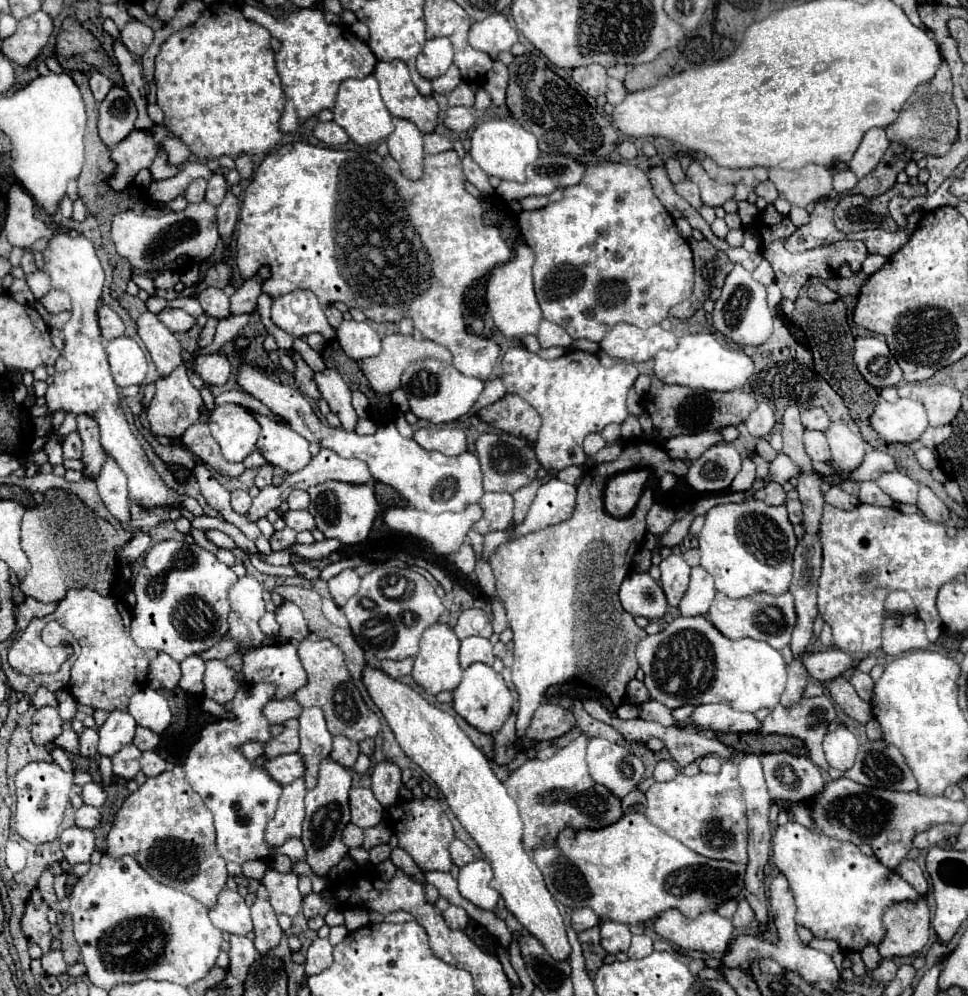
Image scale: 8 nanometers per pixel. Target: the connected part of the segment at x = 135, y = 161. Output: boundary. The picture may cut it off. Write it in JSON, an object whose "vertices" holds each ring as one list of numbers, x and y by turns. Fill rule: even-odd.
{"vertices":[[156,125,154,131,150,131,150,135,146,135,146,131,132,131,122,143,118,143,110,151,110,159,116,163,116,169,106,179,108,187,116,193,128,189,136,173,152,165,158,145,166,135,166,127]]}

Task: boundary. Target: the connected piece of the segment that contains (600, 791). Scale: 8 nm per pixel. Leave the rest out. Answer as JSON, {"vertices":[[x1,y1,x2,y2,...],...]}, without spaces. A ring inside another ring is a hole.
{"vertices":[[580,735,578,739,562,747,554,757,546,761,528,759,522,767,512,771,510,777,504,781,504,787,518,803,520,817,524,821,526,851,532,851,538,845,548,845,550,841,554,843,556,833,566,825,572,825,574,829,584,829,584,827,598,829,622,817,620,799,616,799,606,787,594,783,592,777,588,775,588,767,584,761,586,743,588,737],[586,793,588,793,588,803,586,803],[538,829,544,829,544,835,538,835]]}

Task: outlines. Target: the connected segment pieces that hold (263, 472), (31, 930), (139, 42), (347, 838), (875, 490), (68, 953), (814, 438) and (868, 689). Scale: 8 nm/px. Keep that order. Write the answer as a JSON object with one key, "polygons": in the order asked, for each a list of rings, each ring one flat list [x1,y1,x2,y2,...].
{"polygons":[[[262,465,258,469,258,475,256,475,256,487,258,489,264,489,272,483,272,477,274,477,274,467,272,465]],[[32,901,26,903,26,911,20,919,22,925,22,933,36,943,44,953,50,951,50,943,52,943,52,931,50,931,50,923,46,919,48,913,48,903,40,901,40,905,34,905]],[[136,19,128,21,126,27,120,31,120,41,128,47,130,53,134,53,138,57,150,47,152,39,154,39,154,31]],[[348,823,346,829,344,829,344,837,342,837,344,845,346,845,348,849,352,849,352,847,362,847,362,839,364,839,364,831,362,831,360,827]],[[864,481,860,485,858,499,860,499,860,503,868,503,868,505,880,505,880,507,892,507,894,505,894,501,874,481]],[[70,915,64,917,64,921,60,923,60,941,62,941,62,953,64,953,64,961,68,965,74,965,80,961,80,949,78,949,78,943,74,941,74,933,72,933,72,919]],[[804,431,804,447,812,461,830,461,830,447,822,431]],[[854,669,852,677,850,677,850,683,856,689,856,693,860,695,860,699,864,699,864,701,872,699,872,695,874,695,874,681,872,681,872,677,868,673,862,673,862,671]]]}

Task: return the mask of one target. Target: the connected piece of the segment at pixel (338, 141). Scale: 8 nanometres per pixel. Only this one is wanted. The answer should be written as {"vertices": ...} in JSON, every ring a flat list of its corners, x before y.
{"vertices":[[326,121,326,123,318,123,314,127,314,135,316,139,320,139,322,143,326,143,328,147,340,147,340,145,346,145,348,143,348,135,346,131,336,125,334,121]]}

